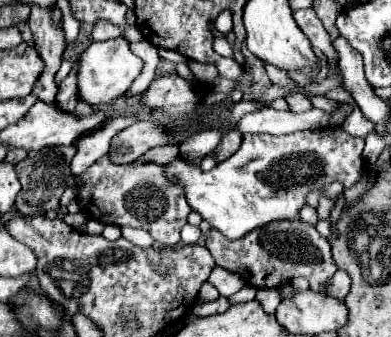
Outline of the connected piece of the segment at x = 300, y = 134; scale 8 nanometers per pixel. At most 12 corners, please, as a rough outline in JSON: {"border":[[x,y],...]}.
{"border":[[342,127],[244,135],[204,173],[166,175],[228,239],[300,217],[310,191],[364,177]]}

